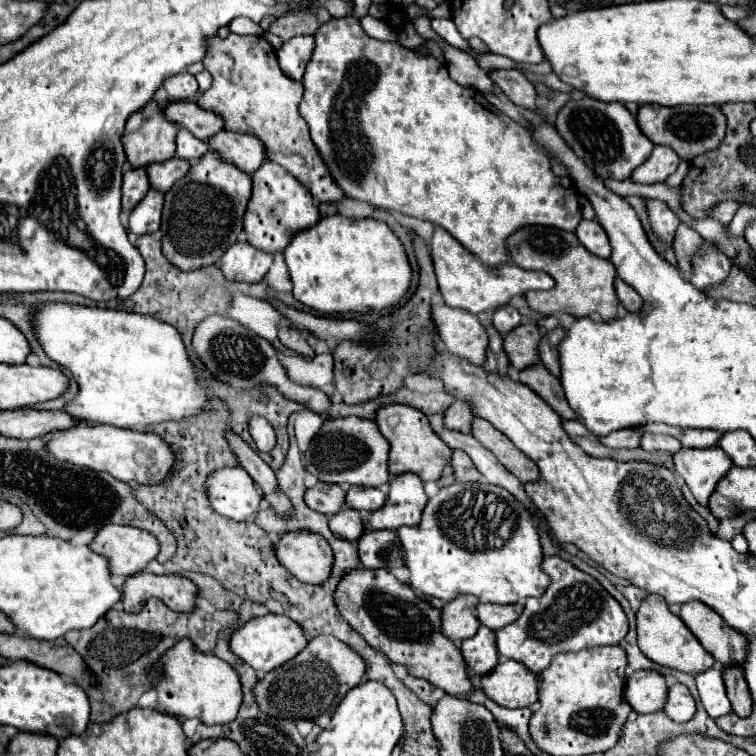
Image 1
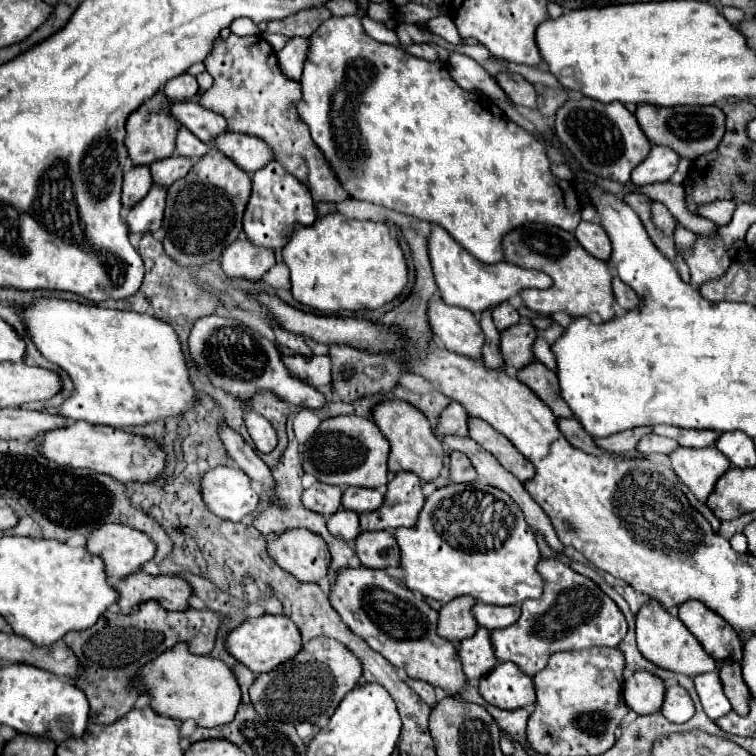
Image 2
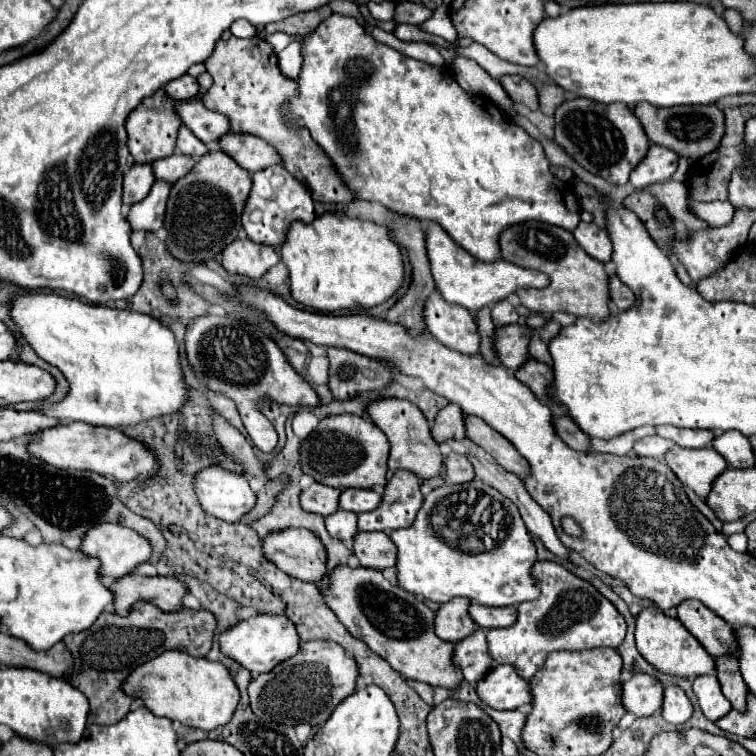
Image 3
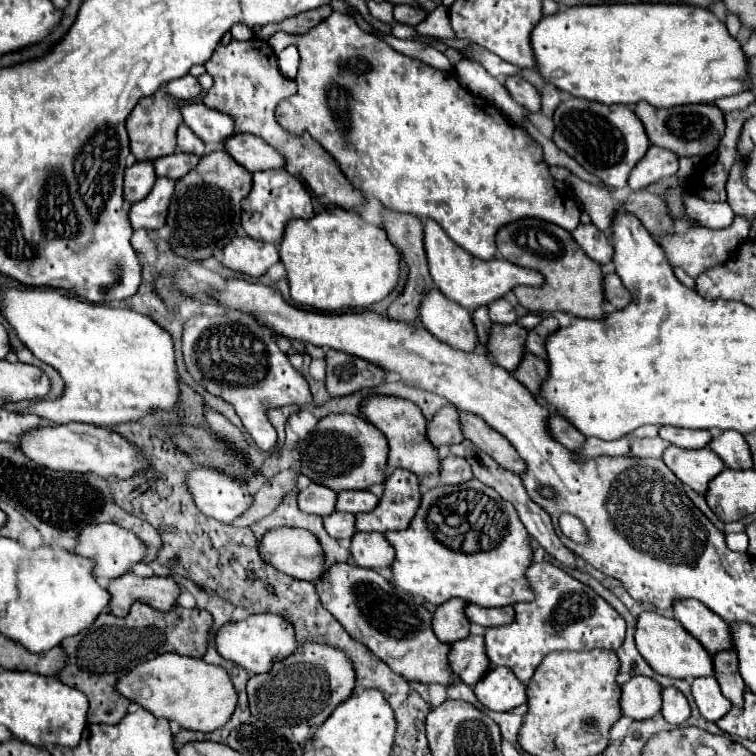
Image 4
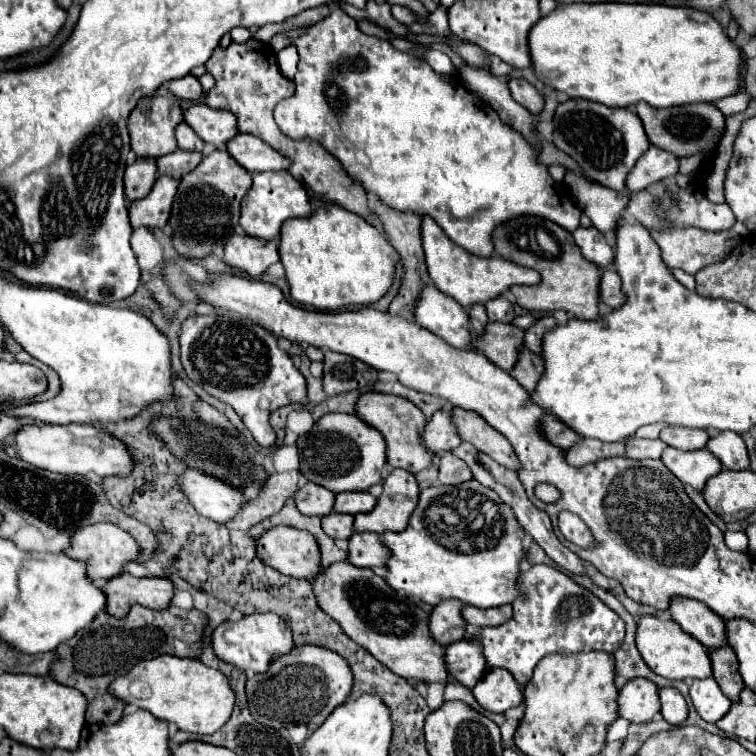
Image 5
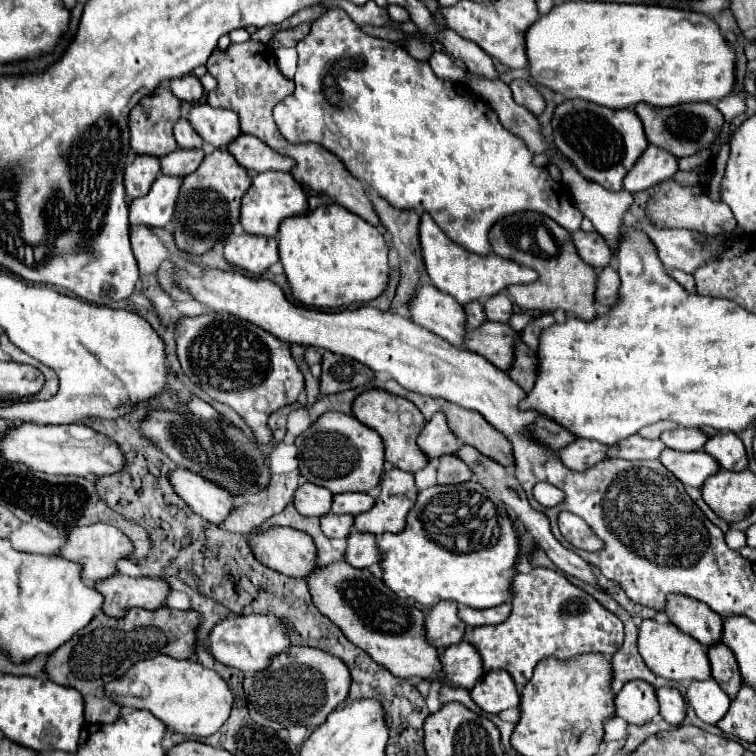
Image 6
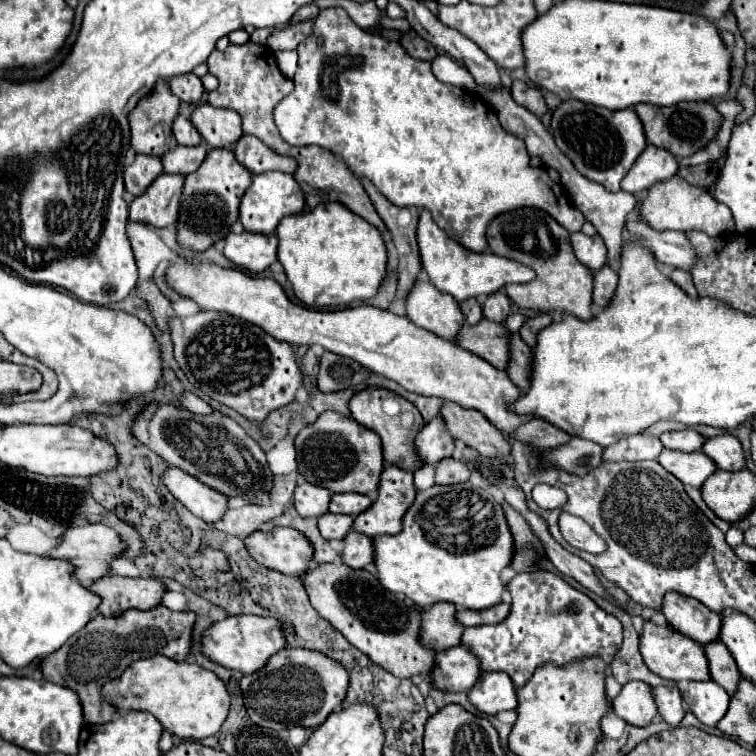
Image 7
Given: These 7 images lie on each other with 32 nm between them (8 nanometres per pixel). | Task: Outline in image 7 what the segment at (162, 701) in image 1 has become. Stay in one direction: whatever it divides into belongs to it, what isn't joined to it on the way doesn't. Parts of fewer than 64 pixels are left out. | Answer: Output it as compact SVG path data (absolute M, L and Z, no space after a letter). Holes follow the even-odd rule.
M152 656L134 662L120 678L104 684L102 696L118 710L146 710L154 714L164 730L184 740L202 740L216 734L230 712L230 692L212 670L194 662L168 660L166 656Z

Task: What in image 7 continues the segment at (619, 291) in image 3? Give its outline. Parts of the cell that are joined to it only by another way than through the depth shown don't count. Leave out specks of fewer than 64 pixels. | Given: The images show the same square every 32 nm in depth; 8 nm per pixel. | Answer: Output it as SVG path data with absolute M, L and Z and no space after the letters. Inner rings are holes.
M604 266L594 274L594 304L596 306L606 306L612 302L614 292L618 286L618 274L610 268Z

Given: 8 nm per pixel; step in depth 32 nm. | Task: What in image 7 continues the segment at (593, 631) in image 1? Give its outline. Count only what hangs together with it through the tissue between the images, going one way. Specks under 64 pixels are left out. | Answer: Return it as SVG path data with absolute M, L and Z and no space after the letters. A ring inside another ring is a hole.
M532 570L526 574L516 574L506 590L512 596L512 610L510 616L496 624L496 626L476 626L476 628L466 628L462 636L462 644L466 644L480 660L482 670L500 670L508 672L516 688L522 688L534 674L536 666L554 662L558 666L570 664L572 660L584 658L584 656L602 656L610 660L622 644L622 624L616 620L616 616L608 614L602 610L590 596L584 592L572 588L560 574L554 574L550 570Z

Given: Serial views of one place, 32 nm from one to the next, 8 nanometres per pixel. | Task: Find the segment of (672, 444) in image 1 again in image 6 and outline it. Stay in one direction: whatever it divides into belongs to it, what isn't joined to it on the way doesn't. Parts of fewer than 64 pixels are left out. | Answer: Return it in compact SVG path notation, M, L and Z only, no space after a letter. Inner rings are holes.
M630 436L620 440L618 448L612 448L610 456L612 458L626 458L626 460L646 460L646 458L658 458L660 452L666 446L662 444L662 440L648 440L648 438L640 438L640 436Z

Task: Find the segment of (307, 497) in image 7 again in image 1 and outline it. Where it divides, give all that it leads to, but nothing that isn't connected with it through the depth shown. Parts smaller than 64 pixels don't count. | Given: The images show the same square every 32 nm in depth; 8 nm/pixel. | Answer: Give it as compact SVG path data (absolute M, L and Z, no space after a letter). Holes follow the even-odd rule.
M318 482L314 488L306 490L304 500L312 510L326 514L326 516L332 516L344 508L344 492L346 490L338 484Z

